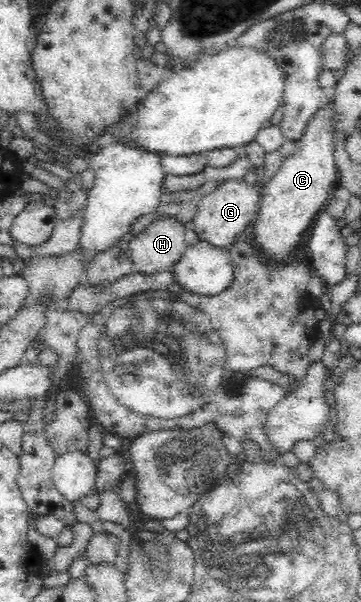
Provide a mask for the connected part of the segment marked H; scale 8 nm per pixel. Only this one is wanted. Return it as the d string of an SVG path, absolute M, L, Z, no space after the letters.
M162 217L159 221L149 224L139 235L135 235L129 242L129 256L136 273L153 275L172 268L188 248L185 243L187 227L179 221L169 217Z

